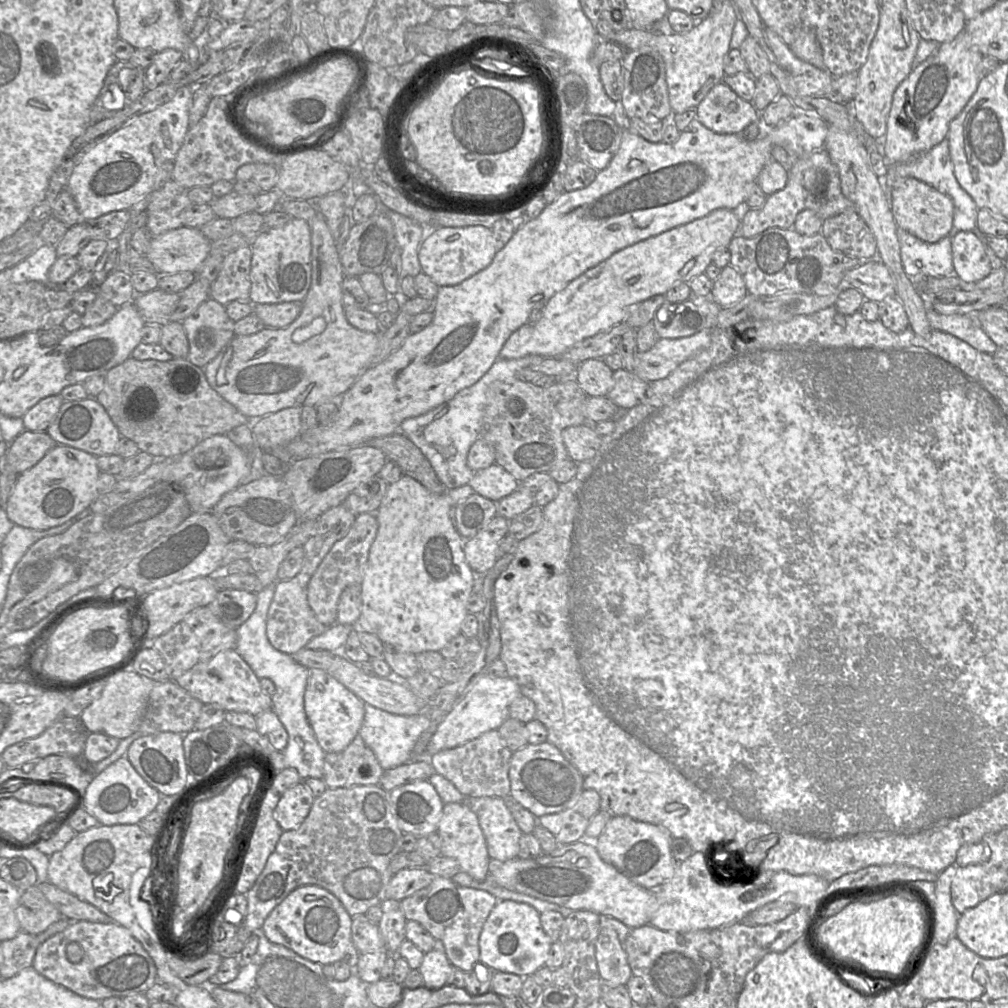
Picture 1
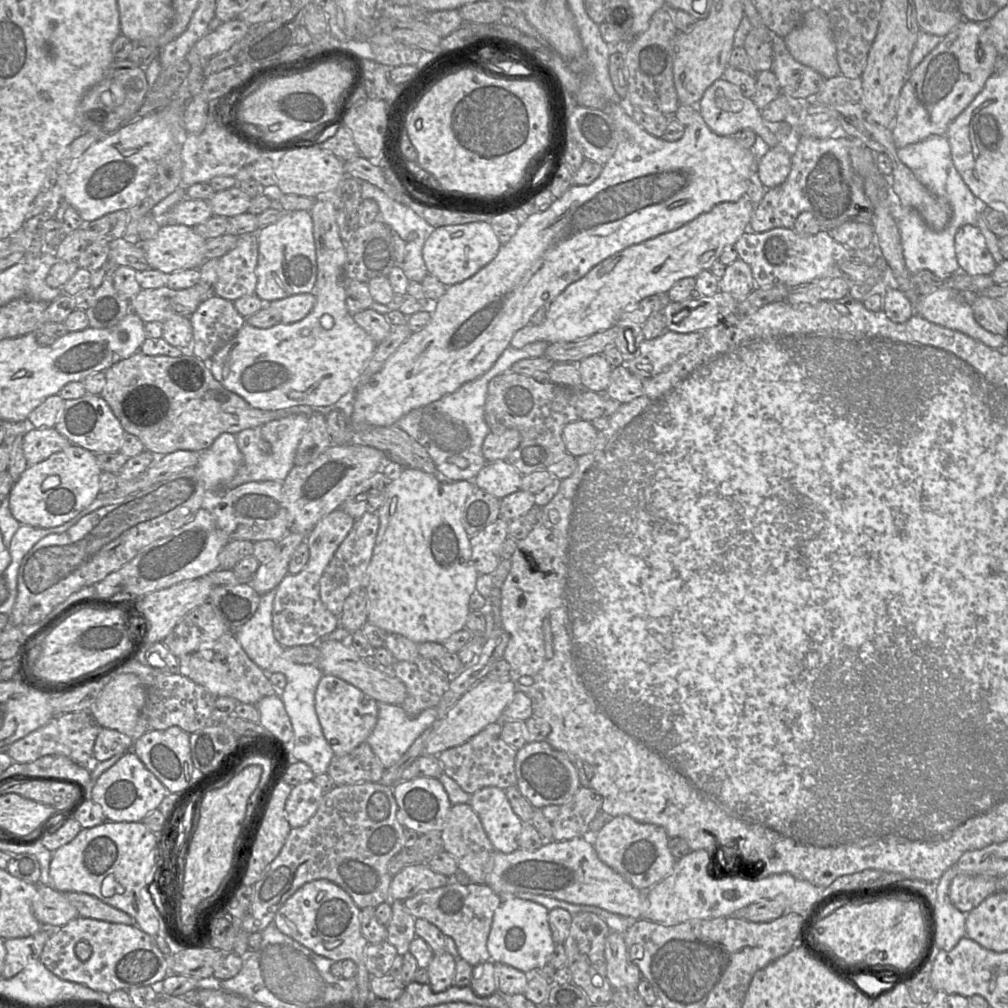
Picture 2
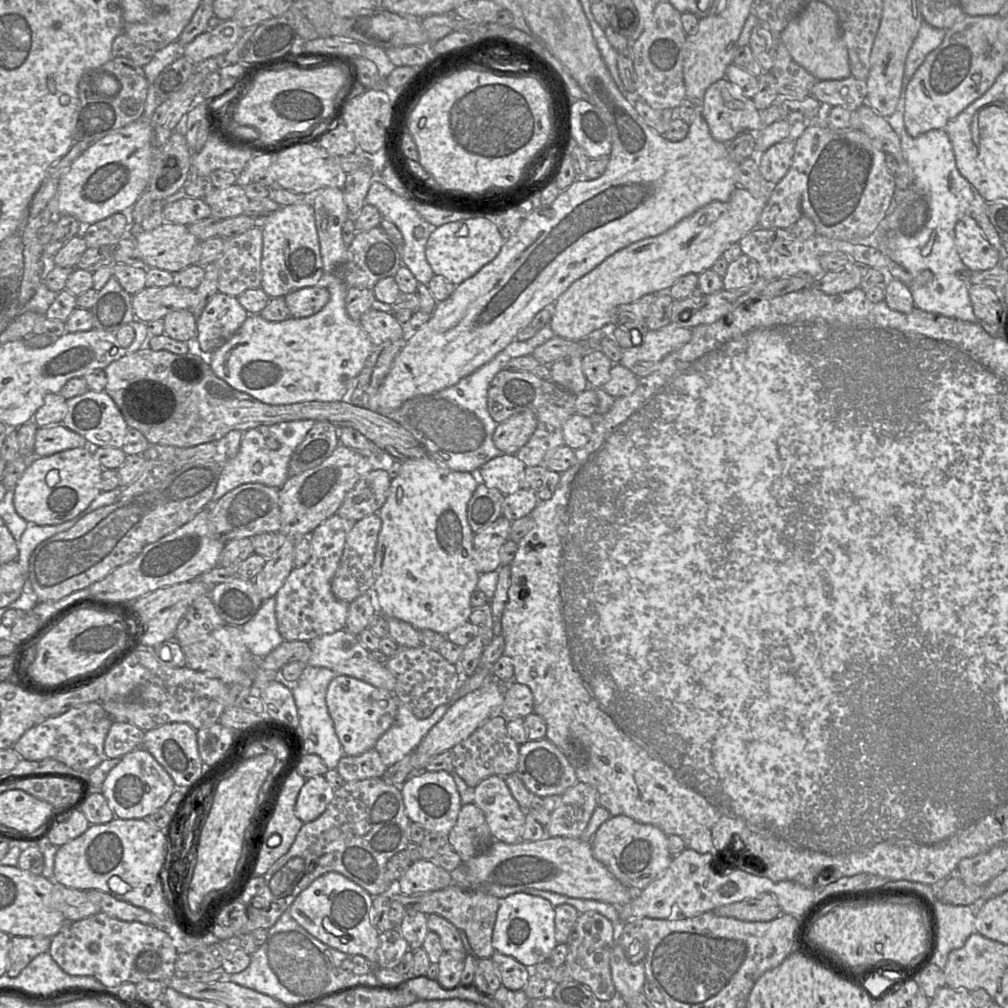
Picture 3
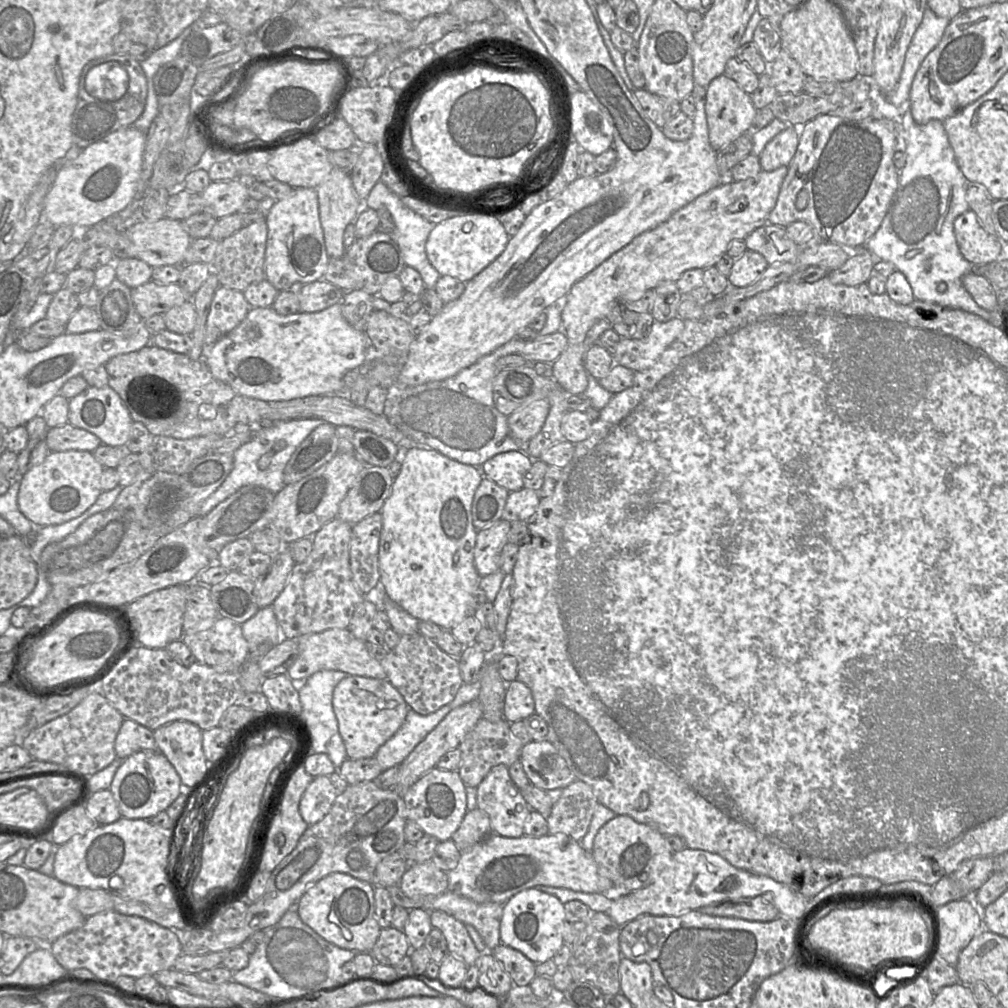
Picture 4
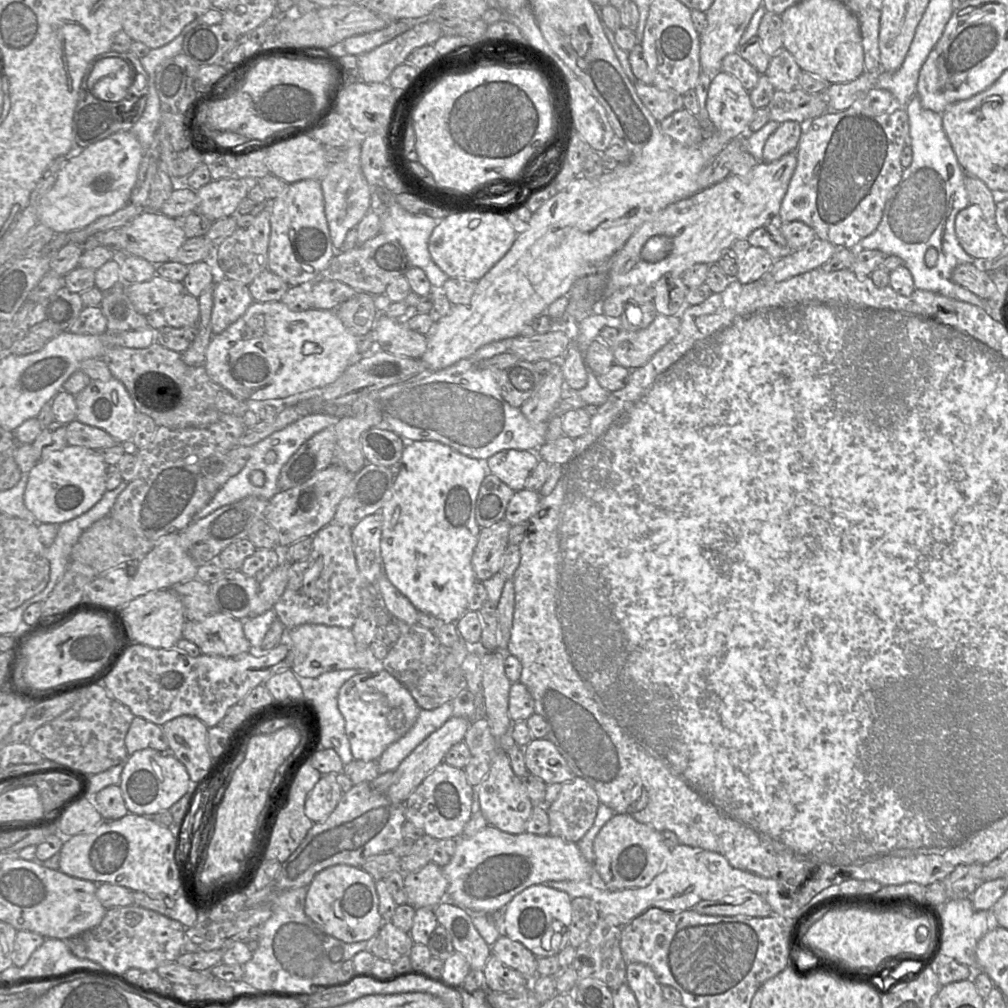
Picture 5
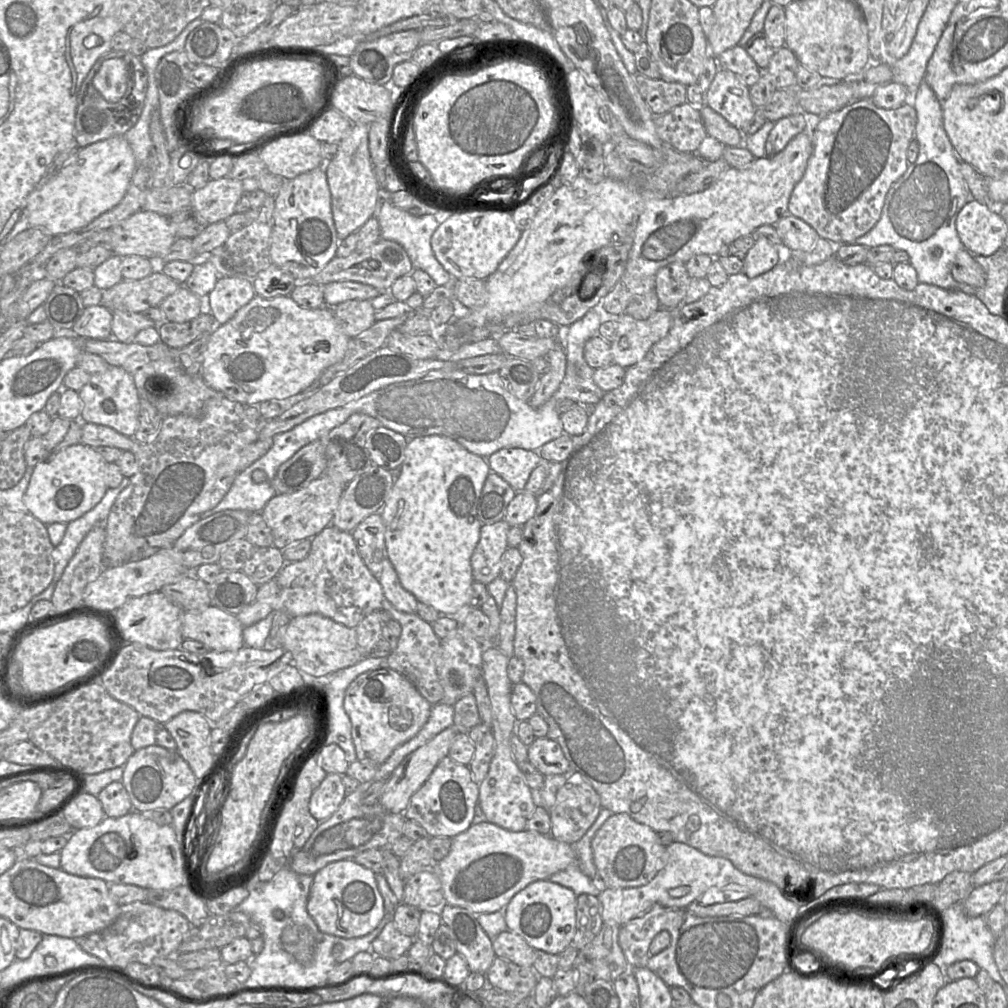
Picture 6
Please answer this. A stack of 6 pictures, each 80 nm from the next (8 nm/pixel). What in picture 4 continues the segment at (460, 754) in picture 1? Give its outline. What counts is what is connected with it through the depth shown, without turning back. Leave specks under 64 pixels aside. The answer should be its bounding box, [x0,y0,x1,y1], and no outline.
[458,717,523,788]

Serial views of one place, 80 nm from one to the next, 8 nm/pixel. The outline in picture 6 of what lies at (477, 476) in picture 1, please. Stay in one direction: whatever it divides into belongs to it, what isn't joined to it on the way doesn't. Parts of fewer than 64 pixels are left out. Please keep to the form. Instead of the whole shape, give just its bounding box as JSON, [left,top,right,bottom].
[488,448,542,492]

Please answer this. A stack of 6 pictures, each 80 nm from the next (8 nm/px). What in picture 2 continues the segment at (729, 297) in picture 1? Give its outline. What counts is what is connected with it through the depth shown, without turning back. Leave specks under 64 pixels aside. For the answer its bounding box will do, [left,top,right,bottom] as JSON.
[719,259,756,301]

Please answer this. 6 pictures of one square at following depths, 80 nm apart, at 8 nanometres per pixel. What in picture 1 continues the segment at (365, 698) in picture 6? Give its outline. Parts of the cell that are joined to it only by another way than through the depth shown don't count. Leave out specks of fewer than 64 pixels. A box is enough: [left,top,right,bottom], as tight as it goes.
[304,669,365,753]

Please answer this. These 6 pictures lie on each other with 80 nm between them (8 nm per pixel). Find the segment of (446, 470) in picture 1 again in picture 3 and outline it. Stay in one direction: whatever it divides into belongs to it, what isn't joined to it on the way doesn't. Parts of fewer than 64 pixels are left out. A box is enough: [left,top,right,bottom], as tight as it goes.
[388,324,554,473]

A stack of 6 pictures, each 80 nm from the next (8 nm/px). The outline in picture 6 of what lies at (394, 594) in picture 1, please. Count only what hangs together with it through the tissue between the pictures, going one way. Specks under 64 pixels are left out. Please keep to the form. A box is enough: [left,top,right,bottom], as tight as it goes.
[379,435,490,616]

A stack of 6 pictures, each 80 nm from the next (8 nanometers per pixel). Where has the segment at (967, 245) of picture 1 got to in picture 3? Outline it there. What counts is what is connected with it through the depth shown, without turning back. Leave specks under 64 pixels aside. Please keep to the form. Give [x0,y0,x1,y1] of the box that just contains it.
[955,215,1000,272]

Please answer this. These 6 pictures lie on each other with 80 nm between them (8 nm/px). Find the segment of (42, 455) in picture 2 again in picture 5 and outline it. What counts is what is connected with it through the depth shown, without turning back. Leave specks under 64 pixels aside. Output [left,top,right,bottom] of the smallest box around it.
[66,419,120,451]

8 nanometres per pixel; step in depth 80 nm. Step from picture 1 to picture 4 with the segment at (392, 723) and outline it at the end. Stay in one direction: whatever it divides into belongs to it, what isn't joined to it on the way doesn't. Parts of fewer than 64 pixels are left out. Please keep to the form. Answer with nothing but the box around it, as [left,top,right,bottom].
[375,704,451,771]

